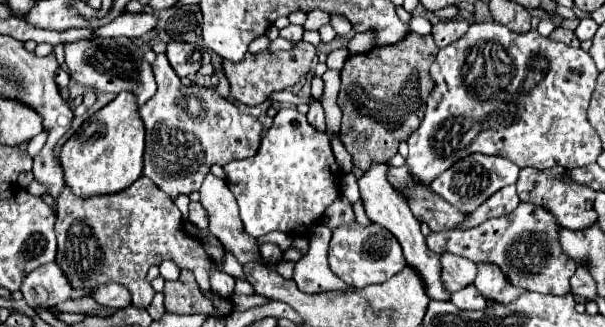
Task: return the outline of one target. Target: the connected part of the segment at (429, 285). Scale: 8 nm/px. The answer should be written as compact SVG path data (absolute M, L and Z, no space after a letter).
M371 163L371 167L365 169L363 175L357 179L359 191L361 191L361 201L365 205L365 213L367 213L367 217L373 223L383 225L385 229L389 229L399 239L399 243L403 247L403 255L407 259L407 265L419 271L419 275L425 281L427 295L431 299L449 299L449 293L441 285L441 263L439 263L439 255L433 253L433 251L429 251L429 247L425 243L425 237L423 237L423 233L419 229L421 221L411 213L409 205L405 203L405 197L389 183L387 171L389 171L389 165L387 163Z

